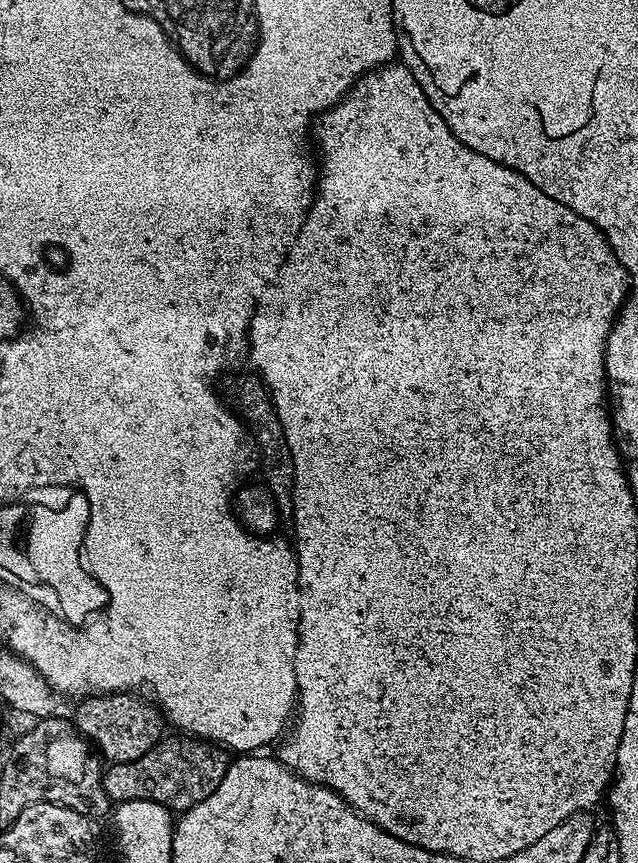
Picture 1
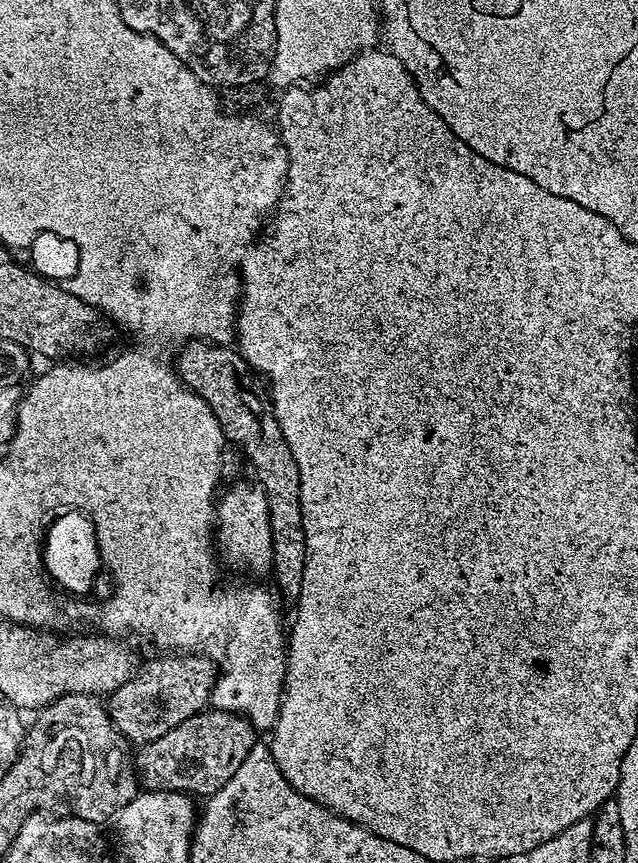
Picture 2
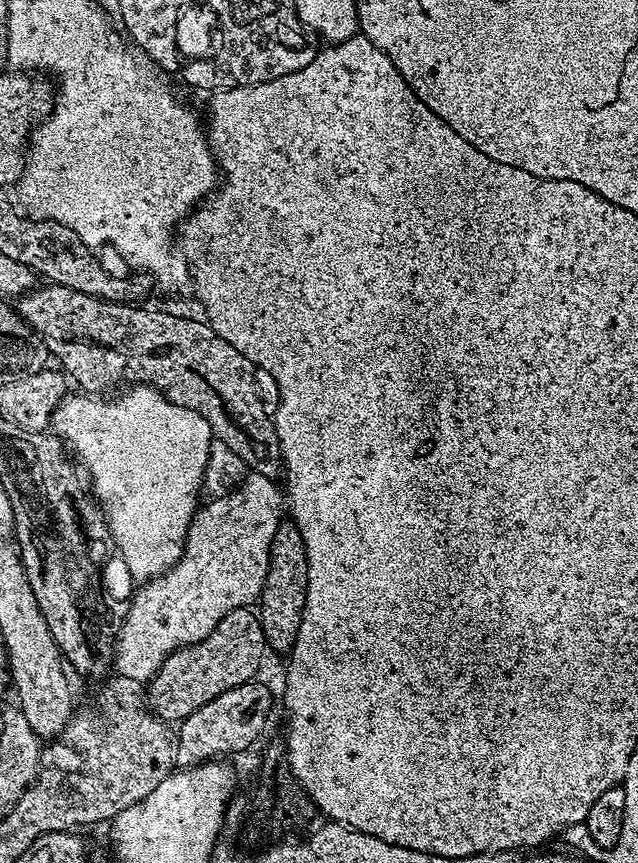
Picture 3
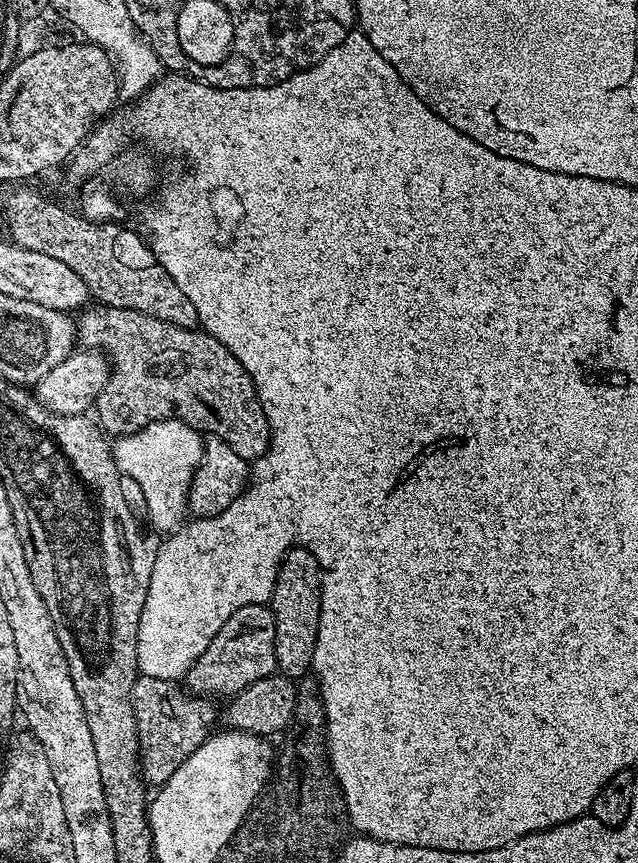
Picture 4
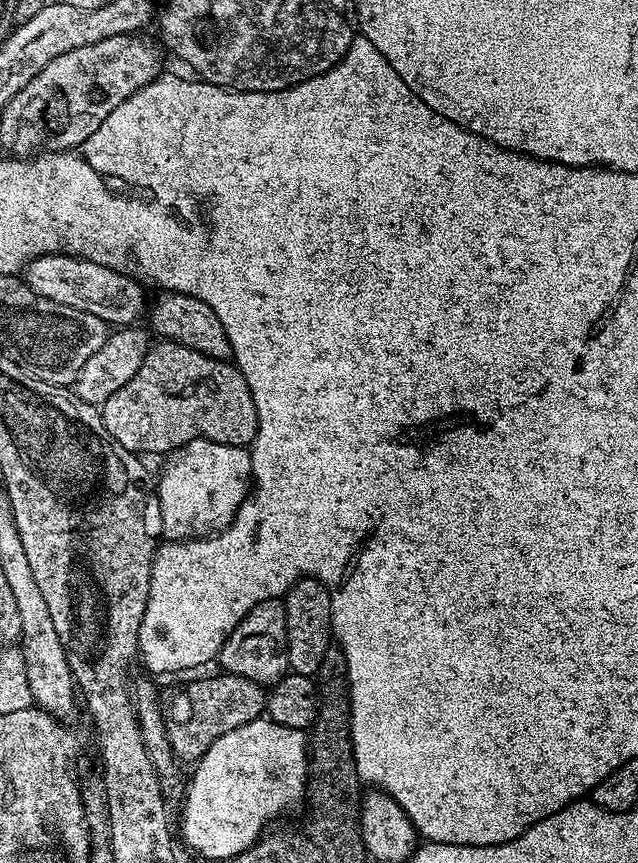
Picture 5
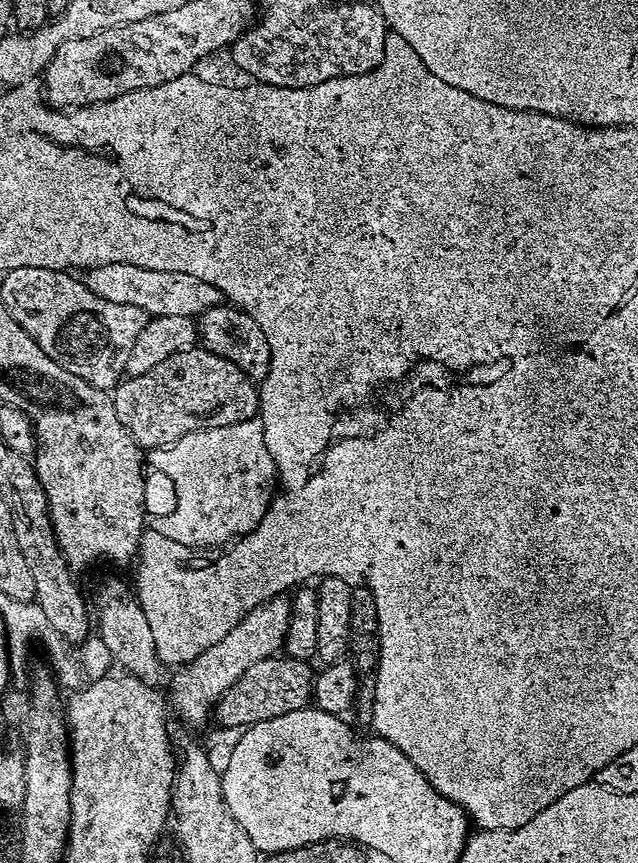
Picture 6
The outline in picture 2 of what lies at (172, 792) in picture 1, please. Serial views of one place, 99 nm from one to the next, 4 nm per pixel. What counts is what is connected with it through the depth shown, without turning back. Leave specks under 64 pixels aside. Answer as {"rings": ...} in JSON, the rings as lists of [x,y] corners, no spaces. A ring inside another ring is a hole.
{"rings":[[[212,708],[186,718],[174,730],[166,730],[162,738],[152,740],[139,749],[140,754],[134,758],[134,767],[138,773],[138,780],[145,789],[153,792],[182,792],[193,798],[207,798],[222,790],[226,786],[228,776],[242,766],[242,762],[250,754],[250,750],[257,747],[257,729],[252,723],[238,712],[224,712],[221,708]]]}

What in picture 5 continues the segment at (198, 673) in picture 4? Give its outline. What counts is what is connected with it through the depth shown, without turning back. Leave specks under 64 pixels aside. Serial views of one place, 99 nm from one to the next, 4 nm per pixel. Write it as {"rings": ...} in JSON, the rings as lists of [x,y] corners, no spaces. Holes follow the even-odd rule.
{"rings":[[[283,599],[258,602],[250,614],[238,622],[238,626],[226,638],[218,657],[223,671],[230,676],[241,676],[261,686],[277,684],[289,675],[288,635],[286,634],[286,610]]]}

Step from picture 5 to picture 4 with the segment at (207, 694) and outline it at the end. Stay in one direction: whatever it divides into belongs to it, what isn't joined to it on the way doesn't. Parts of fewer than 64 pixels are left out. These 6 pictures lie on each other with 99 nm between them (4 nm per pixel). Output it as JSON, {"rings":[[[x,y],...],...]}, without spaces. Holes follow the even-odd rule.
{"rings":[[[143,674],[137,675],[132,691],[132,705],[134,706],[134,718],[138,722],[138,738],[140,739],[140,771],[143,779],[149,785],[159,786],[172,777],[174,770],[202,746],[202,742],[213,735],[212,723],[216,720],[216,708],[211,699],[200,694],[186,694],[183,687],[177,686],[171,680],[159,680]]]}

